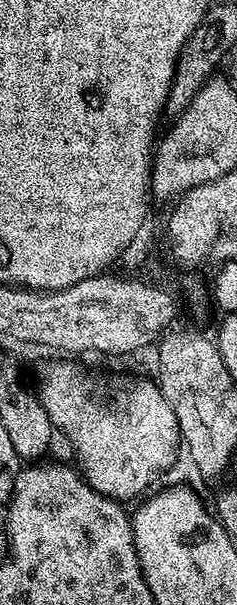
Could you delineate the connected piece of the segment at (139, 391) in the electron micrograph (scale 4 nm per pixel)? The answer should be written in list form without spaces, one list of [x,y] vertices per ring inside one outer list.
[[[64,360],[68,361],[46,362],[36,377],[36,385],[34,381],[34,392],[40,398],[46,415],[52,420],[53,430],[59,436],[61,433],[72,444],[76,452],[75,464],[94,491],[121,503],[128,503],[131,497],[139,498],[147,494],[153,488],[151,485],[175,463],[176,452],[182,449],[178,419],[170,403],[166,403],[160,393],[159,384],[155,380],[135,381],[132,377],[107,381],[104,377],[84,373],[82,366],[72,362],[75,360]]]

